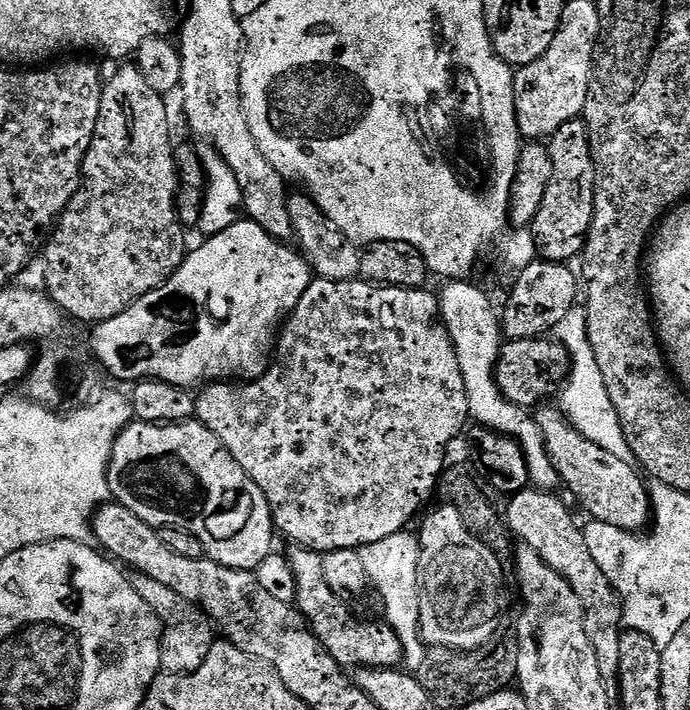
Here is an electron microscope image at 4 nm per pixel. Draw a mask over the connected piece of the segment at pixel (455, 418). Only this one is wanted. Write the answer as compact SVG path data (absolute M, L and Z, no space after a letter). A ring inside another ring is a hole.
M363 278L355 280L322 280L313 279L312 285L306 290L306 294L302 294L302 298L298 302L298 306L283 321L282 327L278 332L278 343L274 348L274 355L268 365L268 369L260 375L257 380L249 380L247 382L209 382L199 389L196 396L196 414L195 419L212 431L216 437L222 442L222 446L226 450L230 450L230 454L234 458L234 462L238 462L238 466L242 466L242 470L246 470L249 478L259 486L262 494L268 499L268 505L272 507L272 522L277 529L280 528L293 541L293 545L301 548L310 548L313 552L321 554L333 552L334 550L346 550L347 548L355 548L357 550L366 547L374 542L382 542L382 538L390 538L394 534L405 531L409 527L408 523L416 516L416 511L427 502L438 488L438 481L445 471L444 455L448 452L448 447L452 444L452 439L459 434L464 428L464 423L469 423L468 415L468 399L466 398L466 382L462 382L462 370L458 366L458 358L456 357L456 349L452 347L452 340L448 336L448 330L438 319L438 300L435 295L432 296L428 290L419 288L386 288L383 286L373 286Z

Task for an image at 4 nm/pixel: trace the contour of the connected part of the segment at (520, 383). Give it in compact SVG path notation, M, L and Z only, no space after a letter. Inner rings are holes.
M537 338L534 340L508 340L507 343L503 345L503 348L500 351L500 356L497 358L495 381L496 384L499 386L501 393L506 397L506 399L508 399L510 402L514 404L519 404L524 409L528 410L533 407L531 404L537 403L536 405L539 405L541 402L544 402L544 401L539 402L539 400L544 400L547 398L547 396L552 396L552 395L553 395L552 397L555 397L557 393L559 393L561 389L563 389L570 375L570 369L572 366L572 357L570 355L569 349L567 350L564 349L563 346L560 345L559 343L563 344L559 339L556 338Z

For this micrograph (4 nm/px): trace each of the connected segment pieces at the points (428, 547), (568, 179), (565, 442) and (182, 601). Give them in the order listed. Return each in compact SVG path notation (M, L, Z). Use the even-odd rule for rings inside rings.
M444 502L441 508L436 508L424 520L424 525L418 531L418 539L420 541L420 565L418 566L418 588L420 590L420 601L418 602L418 610L420 611L420 631L419 635L424 636L425 645L434 648L482 648L489 642L488 639L495 634L500 628L500 619L504 616L504 568L500 565L500 560L483 544L481 537L477 533L471 532L465 522L463 515L459 510L451 504Z
M577 118L558 126L558 130L547 141L550 161L553 162L553 177L542 206L530 225L536 255L542 260L572 262L584 250L584 241L592 225L592 211L596 205L596 167L592 161L588 127Z
M559 407L543 408L539 409L541 412L537 411L535 413L535 418L542 430L542 438L546 442L546 450L554 462L554 470L560 475L560 484L563 487L568 487L576 495L577 502L592 515L591 519L593 521L609 524L610 526L618 526L627 532L640 532L647 529L654 513L649 485L647 483L644 485L645 477L629 461L617 458L615 454L602 450L602 446L594 446L594 442L587 440L573 426Z
M136 574L131 577L131 581L134 590L138 590L142 602L146 602L146 606L150 606L152 613L160 620L162 629L161 669L174 676L185 676L198 670L198 666L206 662L206 654L210 654L212 645L218 639L217 629L208 619L208 615L198 606L186 602L186 598L174 594L170 586L162 586L162 582L154 582L154 578Z

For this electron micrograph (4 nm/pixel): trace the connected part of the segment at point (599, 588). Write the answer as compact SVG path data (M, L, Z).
M535 486L511 493L508 504L508 528L527 547L534 549L563 580L572 587L574 594L582 602L585 613L593 621L597 620L604 629L595 637L596 657L600 663L600 673L606 678L617 675L620 666L620 639L622 637L622 605L620 597L612 588L612 583L602 574L602 566L594 562L590 546L586 546L584 528L576 525L572 512L551 491L541 490Z

